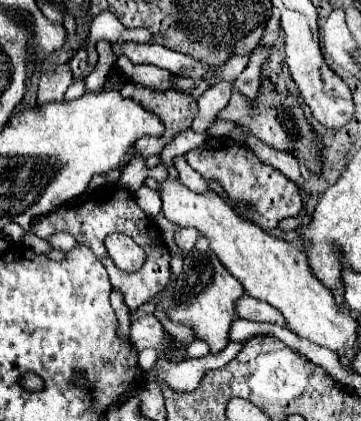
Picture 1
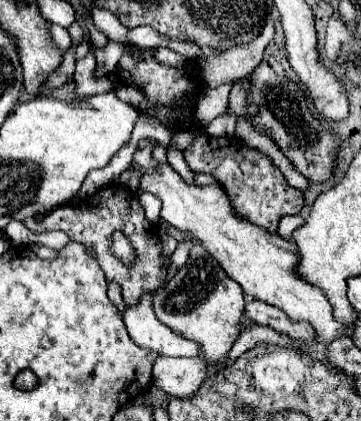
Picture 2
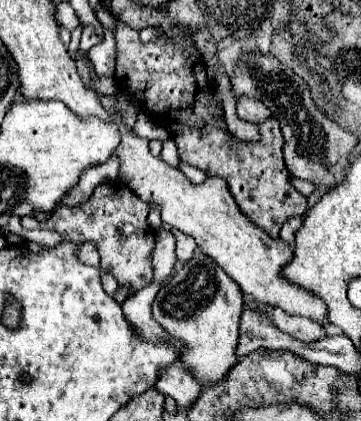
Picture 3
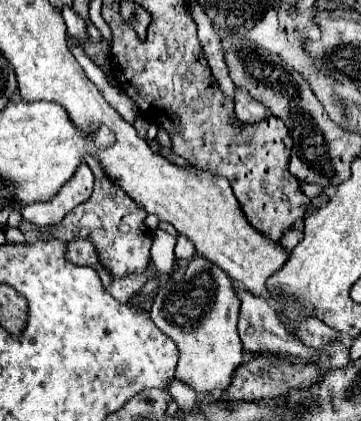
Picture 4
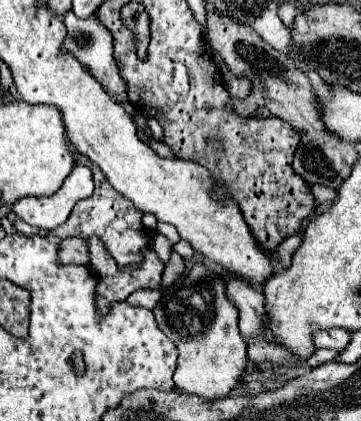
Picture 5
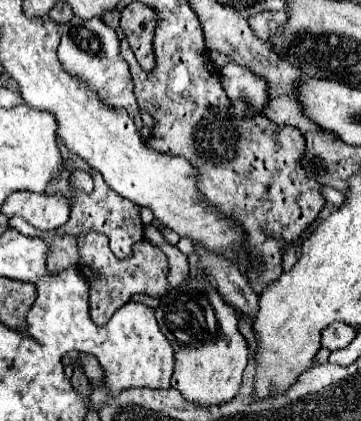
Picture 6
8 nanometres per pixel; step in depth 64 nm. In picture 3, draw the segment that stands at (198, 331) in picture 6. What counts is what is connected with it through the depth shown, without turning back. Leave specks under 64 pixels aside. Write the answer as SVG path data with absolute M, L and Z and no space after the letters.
M198 248L194 258L162 286L152 304L152 318L176 340L184 344L180 360L204 388L218 384L238 362L238 324L242 314L242 292L222 268Z

